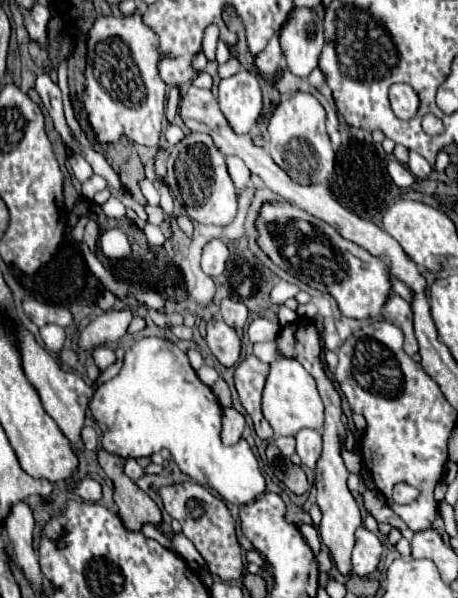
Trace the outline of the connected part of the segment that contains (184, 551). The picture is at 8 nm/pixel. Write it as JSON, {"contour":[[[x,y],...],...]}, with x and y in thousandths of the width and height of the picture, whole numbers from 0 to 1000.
{"contour":[[[380,893],[380,896],[371,900],[371,906],[376,906],[376,916],[380,916],[402,936],[410,936],[410,940],[428,940],[432,946],[441,946],[441,950],[454,953],[454,940],[437,930],[437,923],[428,920],[428,913],[424,913],[406,896],[397,896],[397,893]]]}

